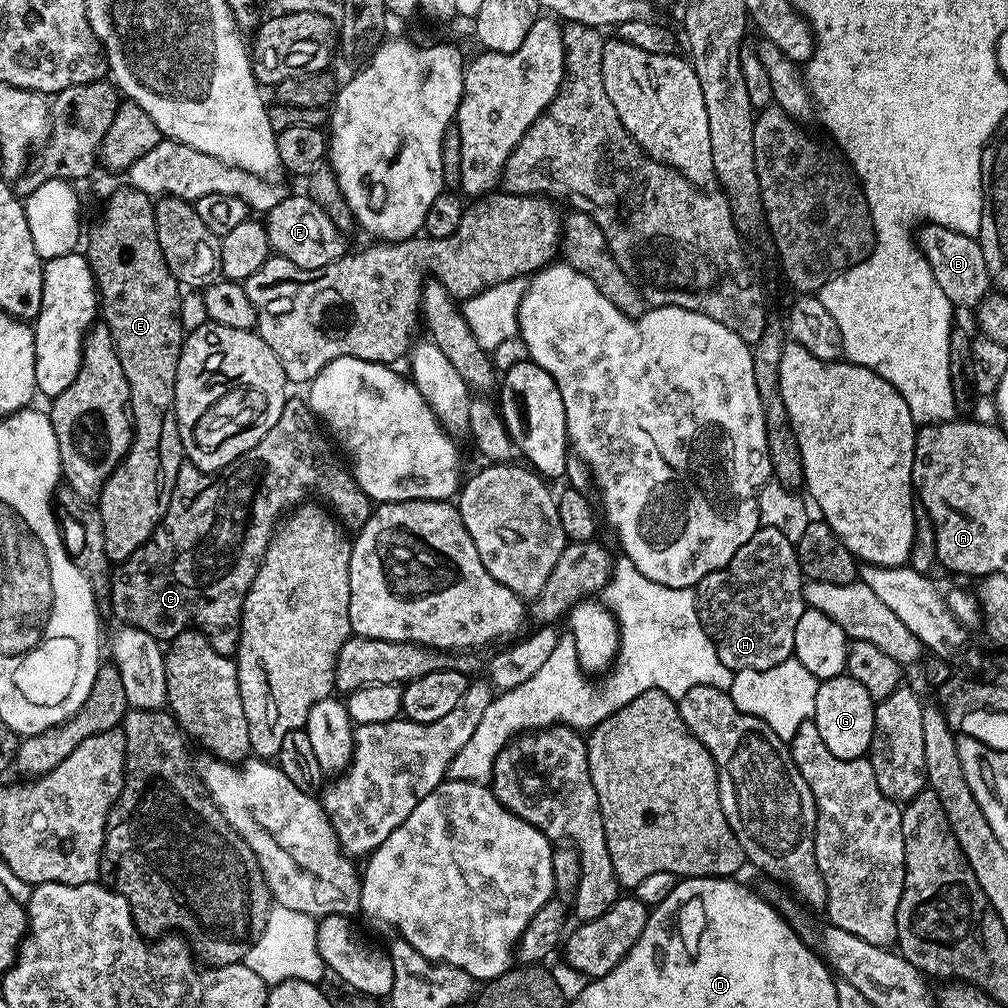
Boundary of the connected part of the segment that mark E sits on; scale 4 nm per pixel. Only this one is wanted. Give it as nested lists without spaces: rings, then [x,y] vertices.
[[[123,187],[105,202],[104,213],[101,214],[92,237],[89,240],[87,237],[86,240],[88,264],[96,276],[98,296],[102,301],[102,320],[108,325],[114,338],[118,362],[122,362],[122,374],[126,374],[126,382],[130,386],[128,402],[132,417],[132,445],[128,448],[128,455],[114,470],[98,497],[106,538],[106,554],[112,562],[128,560],[134,550],[151,540],[153,530],[160,525],[160,519],[170,506],[178,470],[186,460],[174,415],[176,371],[180,348],[186,335],[180,321],[182,288],[170,274],[162,250],[158,246],[156,206],[153,197],[134,187]]]

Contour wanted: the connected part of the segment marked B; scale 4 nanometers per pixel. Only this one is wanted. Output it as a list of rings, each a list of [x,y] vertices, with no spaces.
[[[928,222],[919,229],[918,247],[928,260],[938,286],[942,286],[942,294],[946,294],[953,306],[960,307],[961,304],[962,307],[972,310],[989,295],[986,258],[982,258],[980,241],[976,236],[967,236],[964,232],[955,232],[941,224]]]

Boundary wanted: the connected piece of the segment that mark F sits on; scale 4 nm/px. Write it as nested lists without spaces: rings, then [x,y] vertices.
[[[305,194],[285,195],[284,200],[263,217],[262,223],[269,249],[275,255],[294,262],[294,266],[302,266],[302,270],[318,270],[322,266],[330,266],[346,254],[346,236],[339,232],[334,222],[330,222],[322,206],[312,202]]]

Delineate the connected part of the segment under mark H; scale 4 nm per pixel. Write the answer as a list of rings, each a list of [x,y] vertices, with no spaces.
[[[768,526],[758,528],[724,568],[712,571],[699,581],[694,589],[699,620],[727,669],[733,673],[746,669],[764,671],[793,657],[794,633],[806,607],[803,585],[804,575],[795,543],[788,540],[784,532]]]

